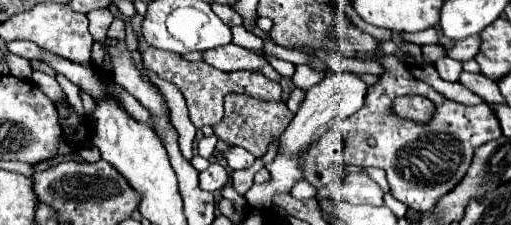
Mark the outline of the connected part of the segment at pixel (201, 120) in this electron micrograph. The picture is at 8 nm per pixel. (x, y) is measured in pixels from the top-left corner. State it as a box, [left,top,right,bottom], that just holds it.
[142,48,282,128]

